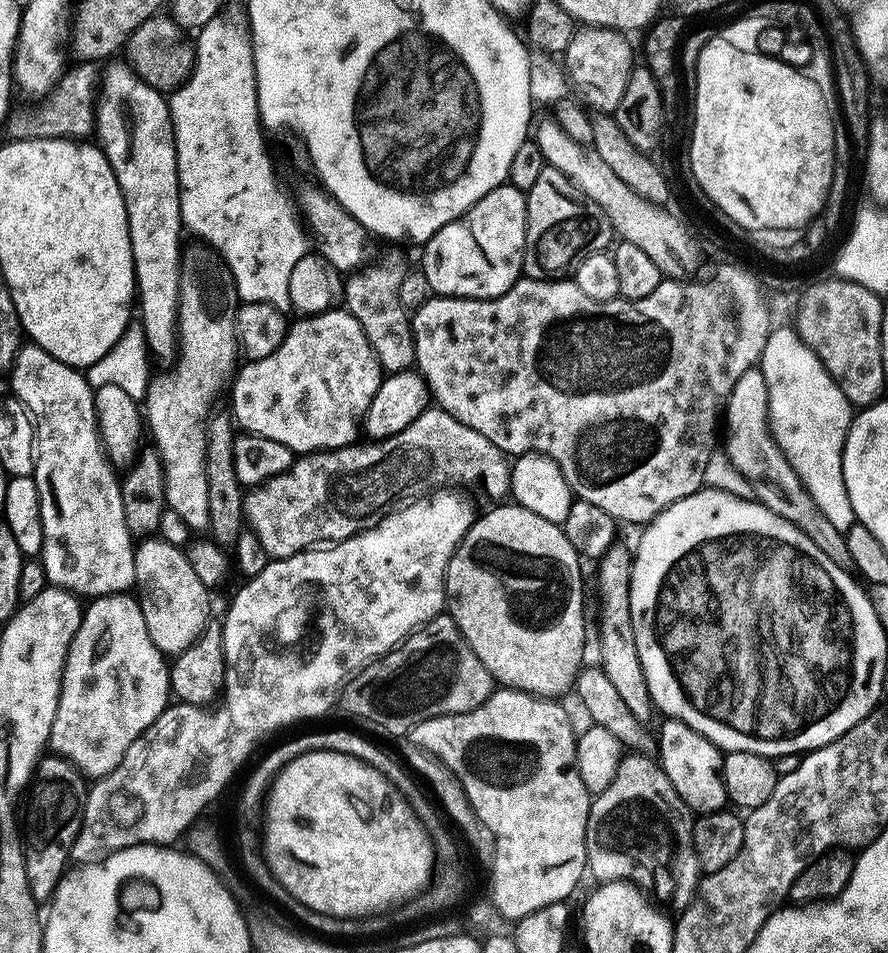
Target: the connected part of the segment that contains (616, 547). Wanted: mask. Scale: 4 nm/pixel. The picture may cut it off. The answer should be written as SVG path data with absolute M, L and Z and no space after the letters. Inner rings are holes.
M613 543L598 560L600 562L600 573L596 576L596 588L600 591L600 617L596 620L596 644L600 647L598 667L617 688L622 702L630 706L630 714L634 714L634 718L648 722L651 721L652 712L654 713L654 705L648 693L632 629L630 614L632 557L633 553L629 549L627 552L622 545Z

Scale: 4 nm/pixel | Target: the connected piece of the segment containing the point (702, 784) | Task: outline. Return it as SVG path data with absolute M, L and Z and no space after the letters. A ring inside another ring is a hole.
M668 718L663 722L658 731L658 763L666 778L670 778L674 790L693 813L721 811L729 803L722 778L724 752L681 720Z

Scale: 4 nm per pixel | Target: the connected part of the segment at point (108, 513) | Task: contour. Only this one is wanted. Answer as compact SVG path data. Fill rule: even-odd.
M28 342L21 347L16 355L16 363L10 369L12 375L12 388L15 399L21 400L28 408L28 413L36 425L36 470L34 479L38 486L38 498L40 499L40 513L42 514L42 534L44 535L44 550L42 553L42 563L44 574L49 585L57 588L64 588L67 592L75 594L77 597L95 598L97 596L113 596L116 592L127 593L136 583L136 554L134 551L134 537L129 534L128 527L124 523L124 507L122 506L122 494L120 493L122 484L114 471L112 464L101 445L100 429L97 427L95 395L94 389L88 384L85 373L79 368L71 368L66 362L58 362L46 350L42 350L37 344Z

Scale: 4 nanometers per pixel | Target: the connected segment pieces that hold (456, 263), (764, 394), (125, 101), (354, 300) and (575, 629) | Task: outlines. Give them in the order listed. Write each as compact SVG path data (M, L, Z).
M505 182L496 188L490 194L486 194L475 204L470 211L465 212L459 220L451 220L442 230L434 233L429 240L423 241L424 257L421 258L420 264L424 267L424 280L433 289L431 290L438 296L462 296L466 300L493 300L496 296L506 294L517 280L521 279L522 269L524 266L524 231L528 225L528 202L523 191L520 191L512 183Z
M753 366L738 378L734 390L730 394L726 405L726 424L728 420L728 445L726 451L732 464L754 486L755 499L767 508L773 508L777 514L786 517L792 524L803 528L804 532L834 562L839 568L852 568L850 558L850 546L846 546L846 535L834 530L826 518L822 518L821 508L814 506L814 502L808 499L808 492L802 487L800 479L794 474L794 470L788 465L788 459L774 441L768 430L768 391L766 390L766 378L760 373L759 367Z
M108 62L103 65L102 75L98 80L98 95L94 100L96 109L96 122L94 125L95 135L100 135L98 139L99 147L104 150L104 157L110 162L114 174L118 178L118 186L122 190L122 198L126 202L126 214L128 215L128 229L130 230L130 242L132 243L132 261L136 267L136 286L138 289L138 316L144 324L144 334L147 339L147 347L157 352L160 356L168 355L171 350L173 353L176 339L178 336L178 307L176 299L180 296L180 232L182 233L182 221L180 218L180 179L176 173L176 139L172 133L172 113L168 110L168 101L165 93L152 88L136 73L131 63L112 64Z
M399 247L389 248L392 249L382 253L373 264L365 263L357 267L343 281L342 304L362 326L381 369L391 374L413 367L416 343L412 333L409 309L404 309L404 300L400 297L400 291L404 288L404 279L408 276L408 264L404 261L403 254L396 249Z
M507 502L500 504L497 508L489 510L485 516L477 515L473 519L472 527L468 533L460 539L460 545L450 558L448 569L444 571L444 595L446 597L446 608L458 630L466 638L470 650L478 654L482 666L491 674L497 685L514 688L518 692L529 692L531 696L541 698L560 698L564 691L571 689L576 683L584 660L584 580L580 577L581 553L566 538L561 525L541 518L534 514L534 510L526 510L521 504Z

